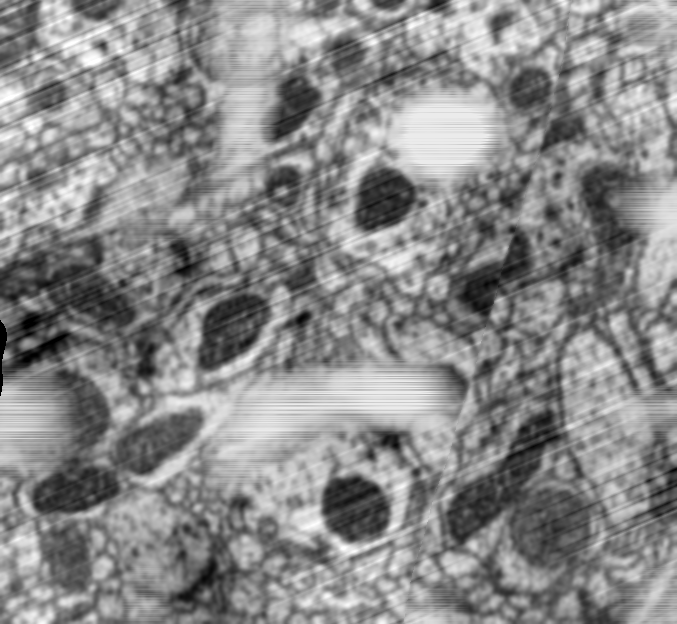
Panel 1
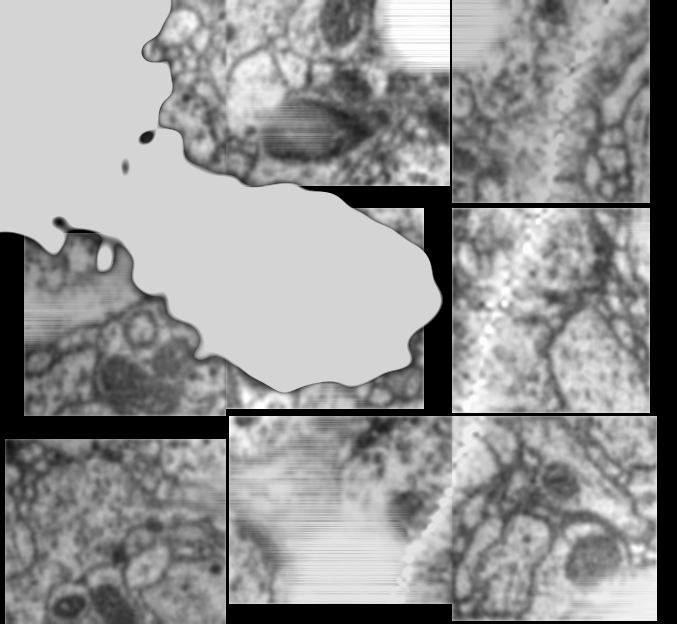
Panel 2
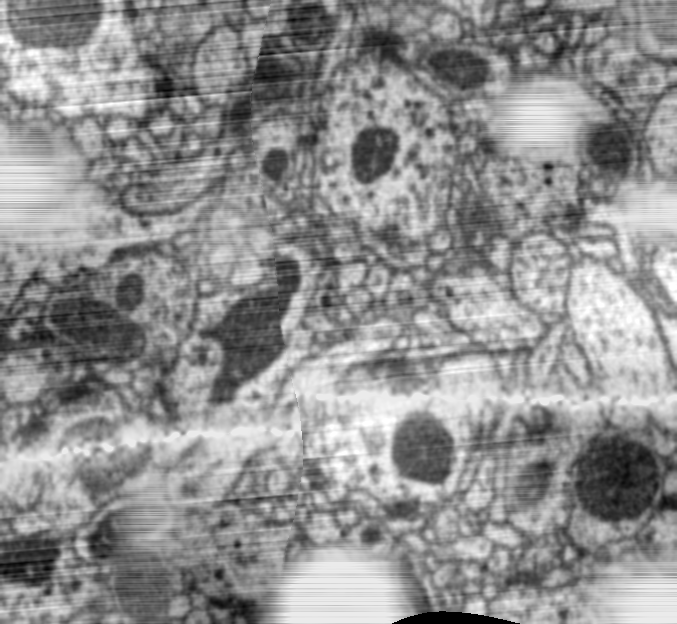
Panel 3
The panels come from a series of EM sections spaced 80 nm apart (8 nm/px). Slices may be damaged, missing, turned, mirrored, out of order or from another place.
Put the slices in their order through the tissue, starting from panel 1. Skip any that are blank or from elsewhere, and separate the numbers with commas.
1, 3, 2

